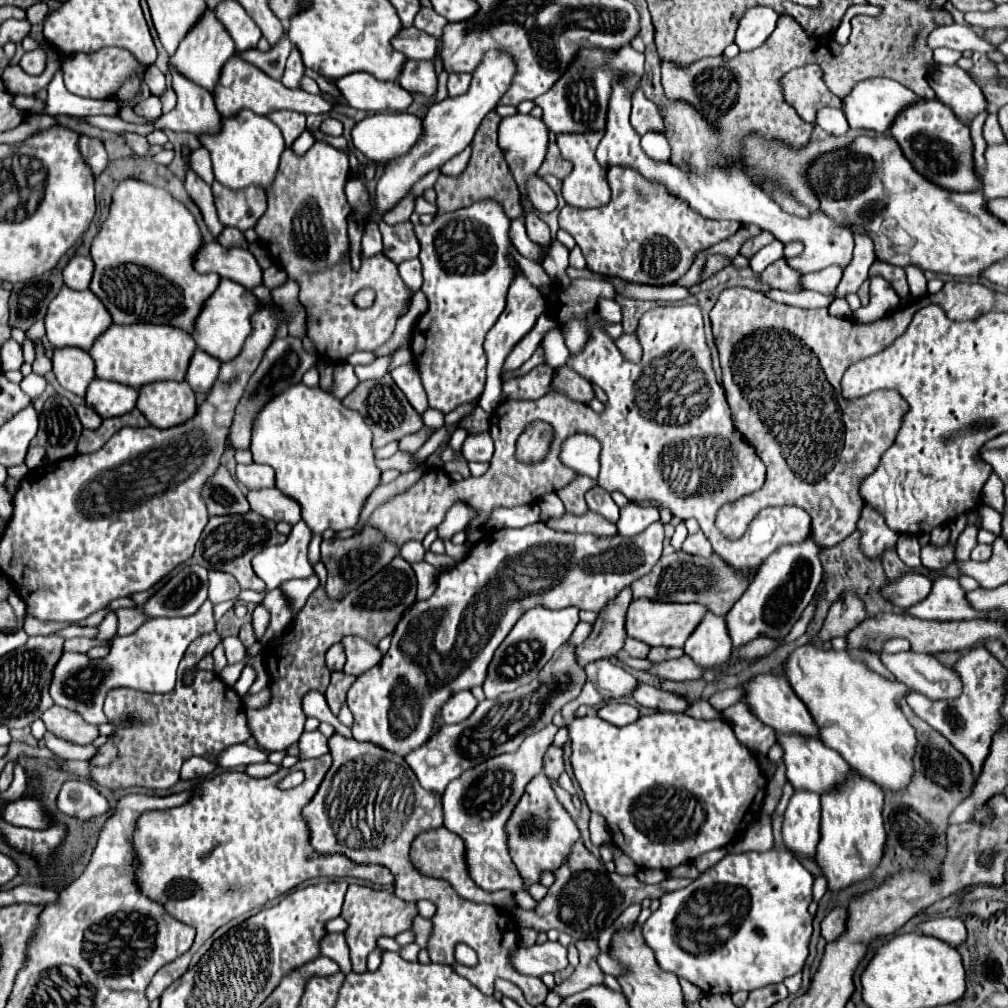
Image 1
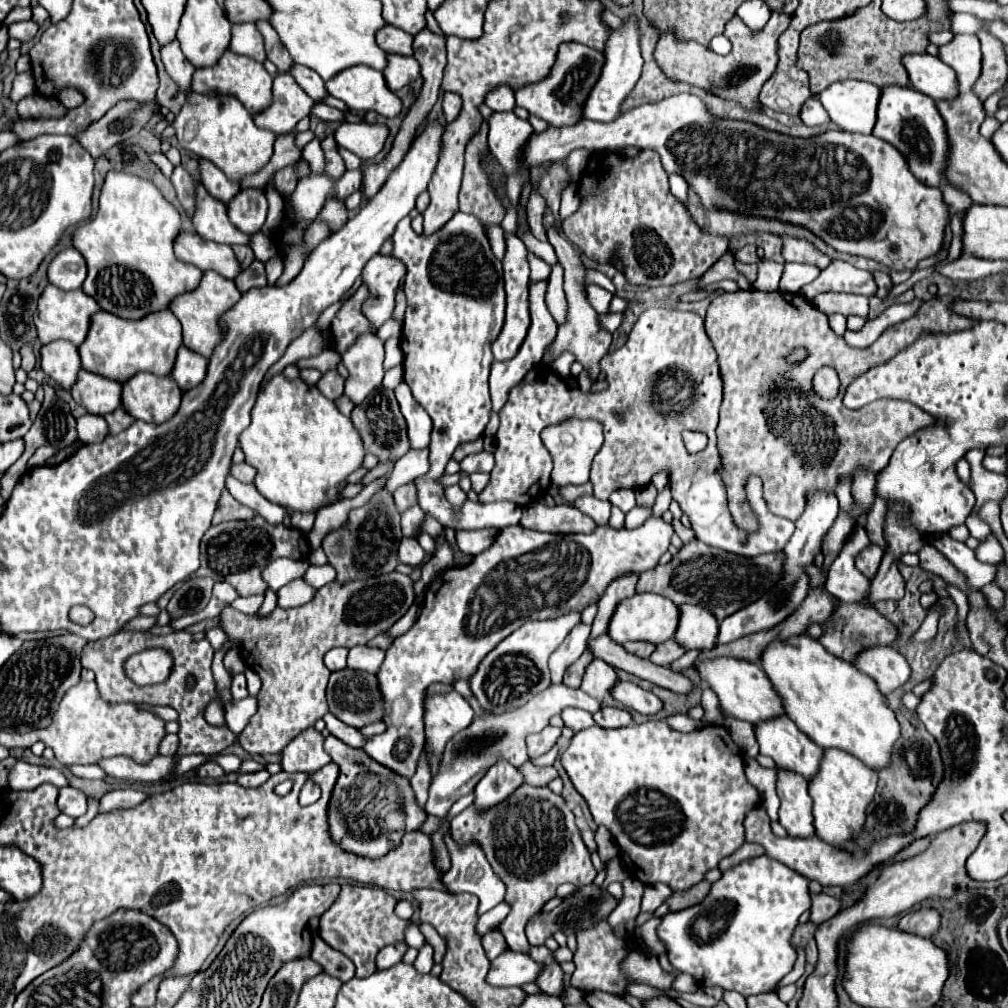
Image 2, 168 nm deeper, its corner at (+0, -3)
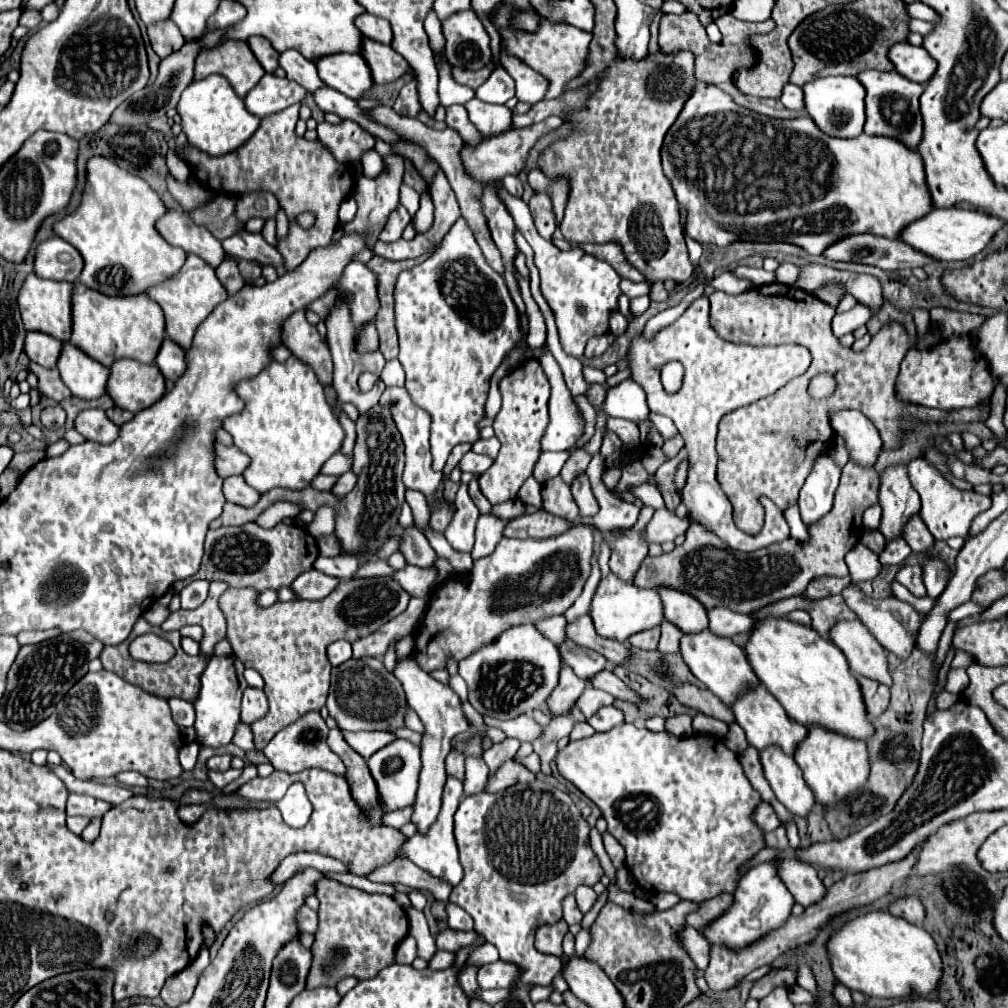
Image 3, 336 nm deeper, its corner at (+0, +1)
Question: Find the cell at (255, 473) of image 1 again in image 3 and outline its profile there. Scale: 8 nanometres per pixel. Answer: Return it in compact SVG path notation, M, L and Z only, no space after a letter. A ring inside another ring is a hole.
M214 443L214 449L216 449L216 457L214 457L214 467L216 467L216 473L220 477L230 477L230 475L240 475L250 459L238 451L234 445L226 447L222 443Z

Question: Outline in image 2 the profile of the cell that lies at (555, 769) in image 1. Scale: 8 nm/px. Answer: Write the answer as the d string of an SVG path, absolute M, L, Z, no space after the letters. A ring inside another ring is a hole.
M526 761L522 767L520 767L522 775L524 775L524 781L528 785L534 785L534 787L542 787L542 785L548 785L552 779L558 777L558 771L554 767L538 767L534 765L532 761Z

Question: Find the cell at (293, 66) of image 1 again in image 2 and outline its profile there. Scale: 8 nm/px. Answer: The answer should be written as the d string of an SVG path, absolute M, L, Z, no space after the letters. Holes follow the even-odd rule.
M292 75L274 77L274 101L270 109L254 115L254 123L262 129L270 129L276 135L292 133L296 123L310 113L314 101L310 95L294 81Z

